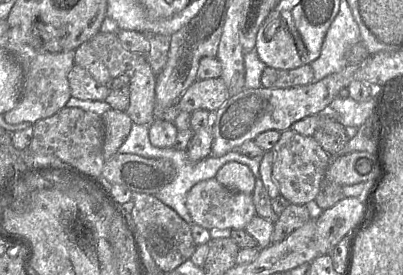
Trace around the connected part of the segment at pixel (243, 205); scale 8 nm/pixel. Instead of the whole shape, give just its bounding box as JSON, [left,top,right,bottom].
[186,178,258,230]

